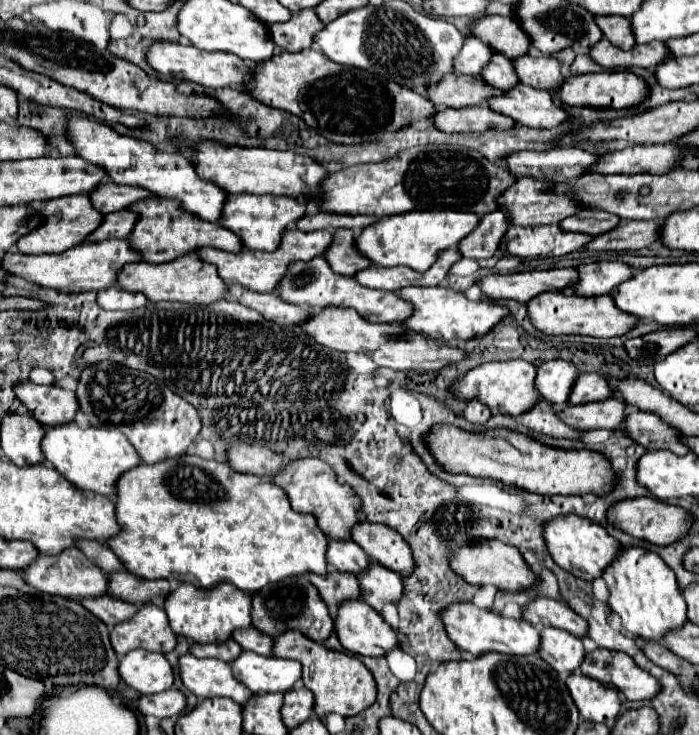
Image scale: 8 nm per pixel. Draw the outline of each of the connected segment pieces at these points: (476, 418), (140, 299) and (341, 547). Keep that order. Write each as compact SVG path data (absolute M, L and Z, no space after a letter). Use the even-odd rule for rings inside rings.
M467 402L465 418L467 418L471 424L483 426L483 424L487 424L487 420L491 418L491 412L489 412L489 408L483 406L481 402Z
M117 286L105 288L97 294L97 304L103 310L133 310L133 308L141 308L145 302L147 302L147 298L143 294L127 292Z
M329 540L327 560L337 572L349 574L361 574L371 566L371 558L353 540L349 540L349 544L341 544L341 540Z

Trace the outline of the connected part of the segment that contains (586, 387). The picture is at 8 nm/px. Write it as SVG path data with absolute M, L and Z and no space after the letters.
M579 374L569 396L569 404L587 404L605 398L609 398L609 386L605 384L605 380L601 380L601 376Z

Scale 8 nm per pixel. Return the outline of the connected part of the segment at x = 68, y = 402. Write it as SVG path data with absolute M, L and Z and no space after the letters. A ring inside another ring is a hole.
M27 380L27 382L17 384L15 392L19 400L27 406L27 410L33 414L33 418L39 420L45 428L73 422L79 410L77 396L55 384L39 386Z

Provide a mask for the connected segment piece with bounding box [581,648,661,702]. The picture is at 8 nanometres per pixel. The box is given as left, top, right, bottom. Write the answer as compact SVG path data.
M595 648L585 656L581 670L593 680L615 686L631 702L651 700L661 692L661 684L649 672L637 668L625 652Z

